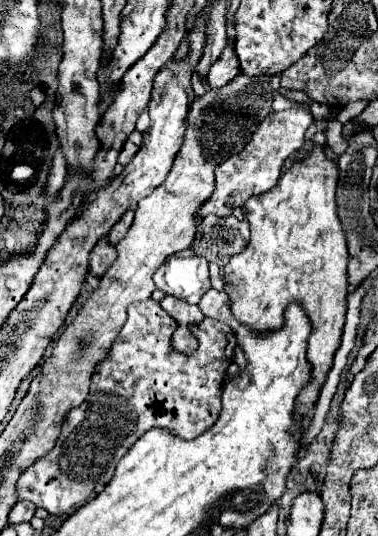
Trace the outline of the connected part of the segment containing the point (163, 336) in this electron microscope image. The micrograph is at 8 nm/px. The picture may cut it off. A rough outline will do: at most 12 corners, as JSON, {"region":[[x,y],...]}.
{"region":[[128,308],[88,400],[18,496],[56,516],[108,484],[148,430],[218,420],[236,336]]}

